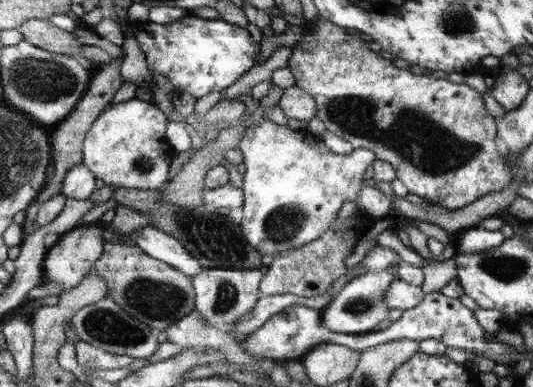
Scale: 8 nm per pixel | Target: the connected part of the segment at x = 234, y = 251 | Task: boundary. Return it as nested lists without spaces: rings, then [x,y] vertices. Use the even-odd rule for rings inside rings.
[[[188,151],[177,152],[171,161],[168,179],[156,191],[112,186],[111,188],[114,190],[112,198],[116,199],[120,205],[131,207],[139,213],[152,216],[151,223],[168,235],[175,237],[200,262],[201,267],[233,270],[260,269],[263,265],[261,262],[263,255],[254,246],[250,247],[245,239],[242,239],[240,224],[233,221],[232,218],[219,214],[206,205],[188,210],[179,205],[167,204],[163,200],[163,191],[191,157],[192,155]]]

